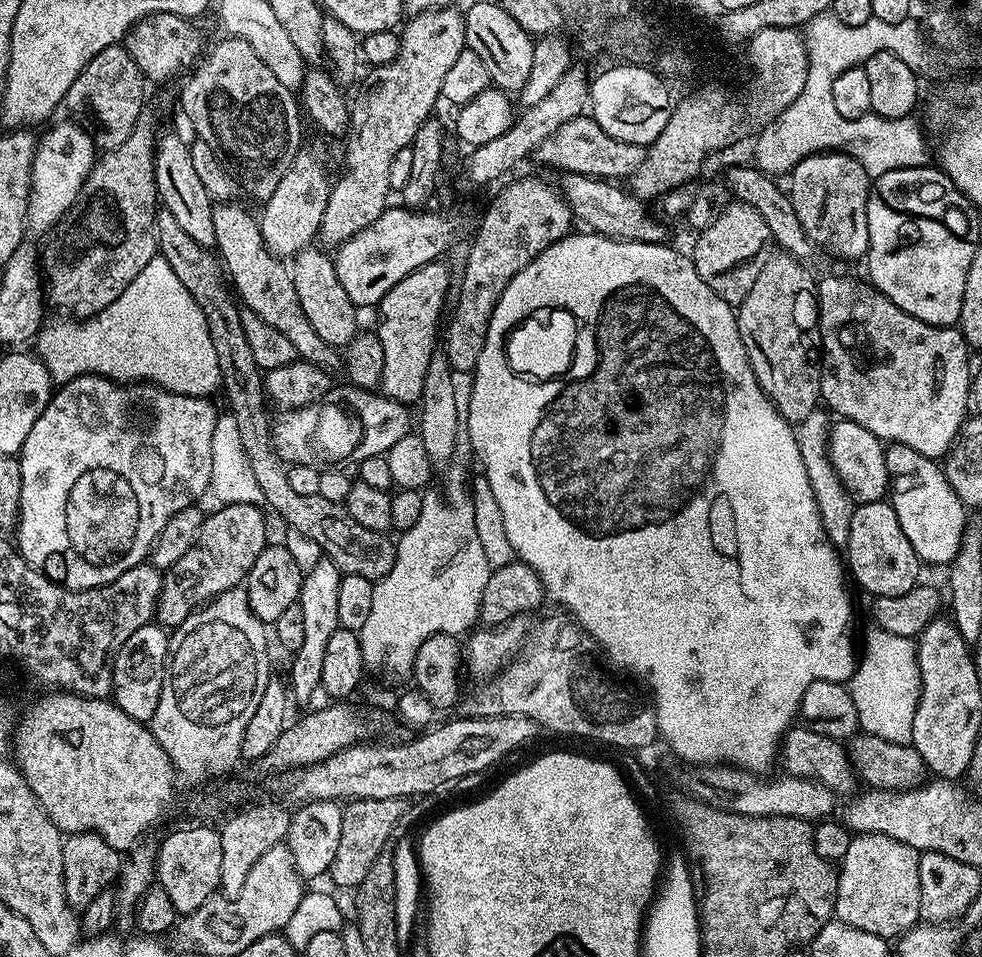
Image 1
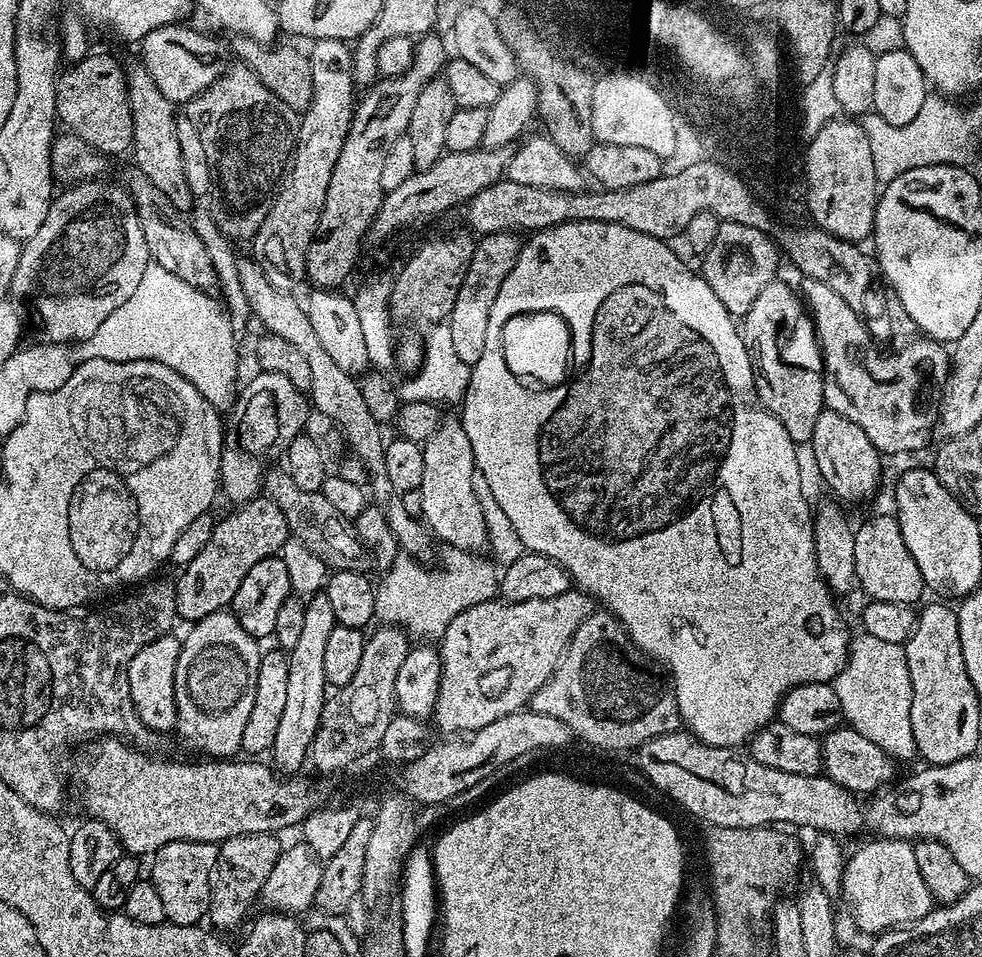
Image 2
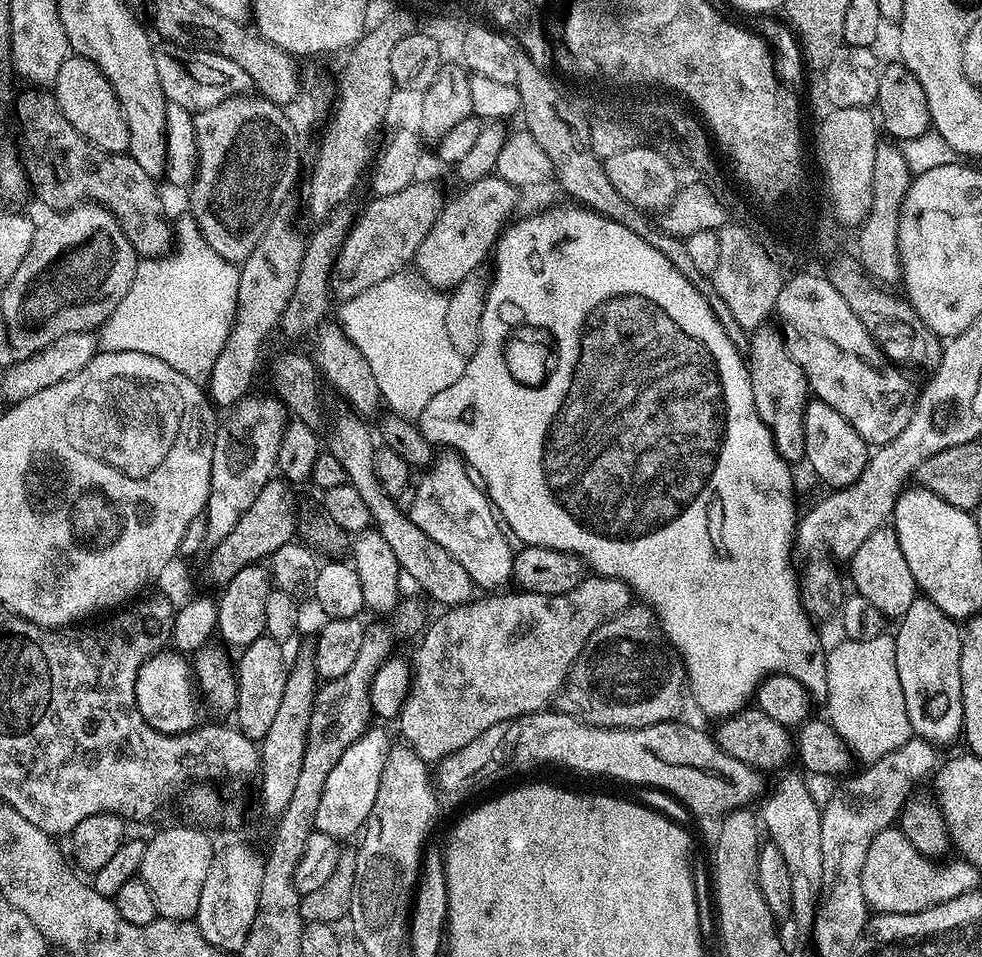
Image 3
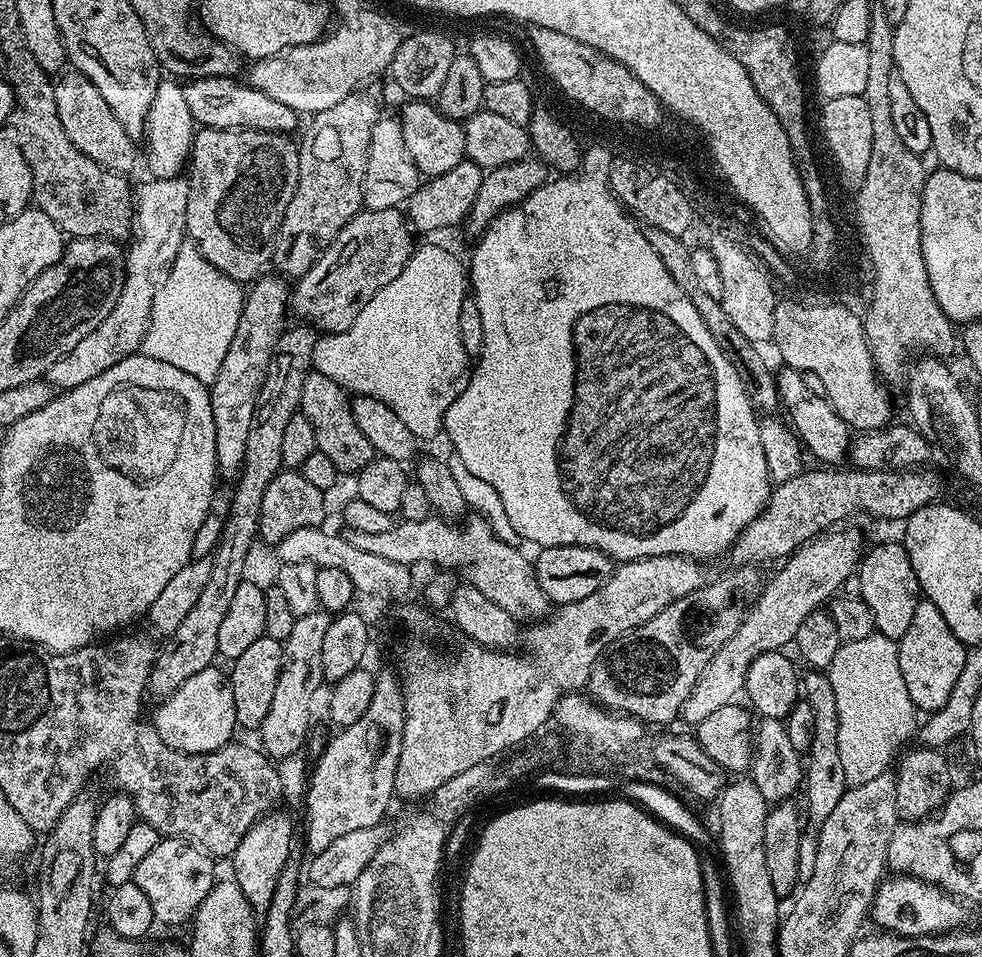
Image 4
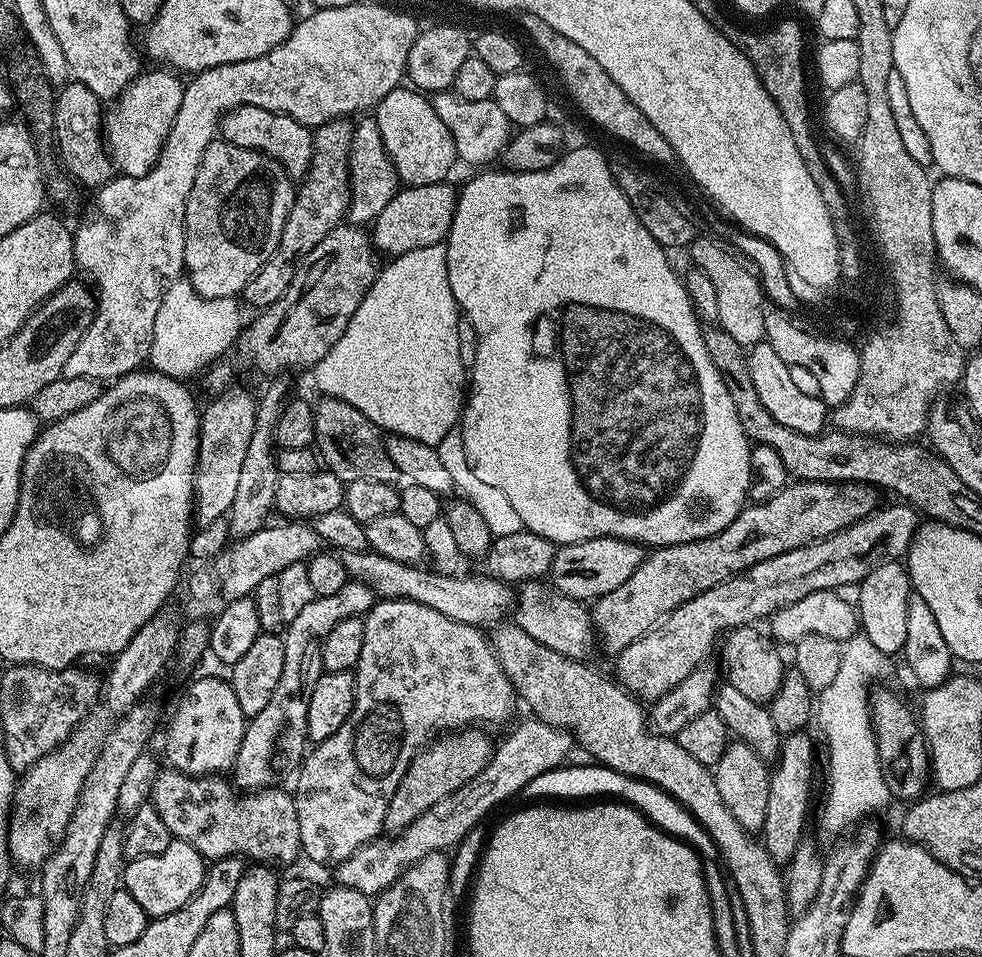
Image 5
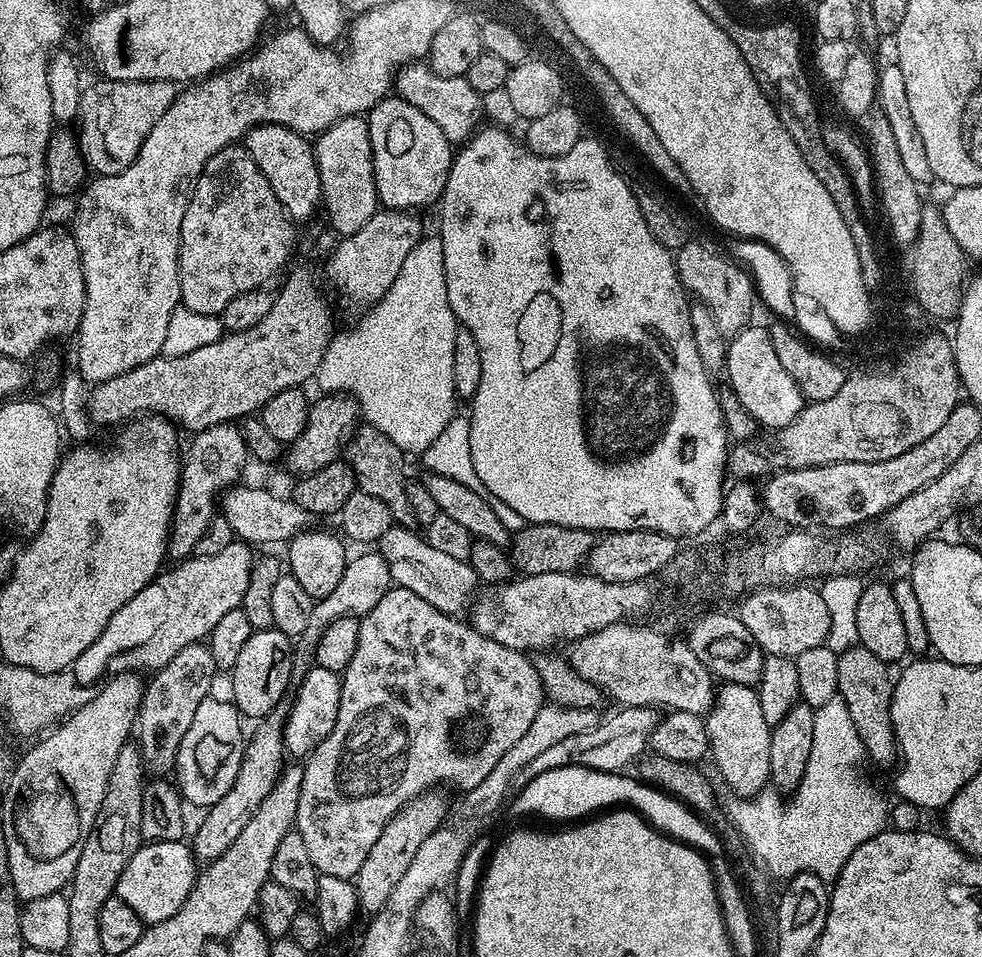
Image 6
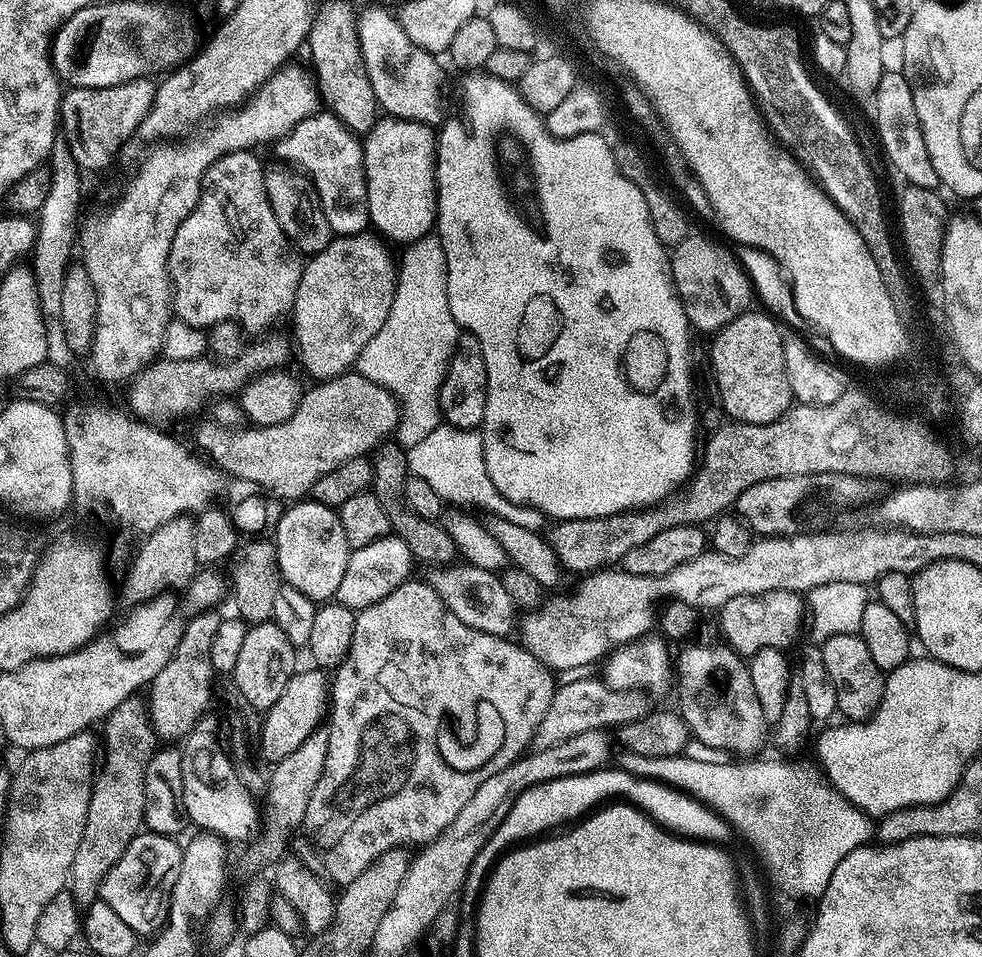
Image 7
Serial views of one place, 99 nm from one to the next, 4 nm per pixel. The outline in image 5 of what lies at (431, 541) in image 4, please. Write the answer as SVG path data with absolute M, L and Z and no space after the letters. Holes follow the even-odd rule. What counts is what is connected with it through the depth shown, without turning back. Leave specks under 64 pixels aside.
M524 582L518 588L518 603L514 608L514 624L531 638L556 650L568 659L587 661L592 647L597 647L598 637L592 626L589 609L579 600L561 596L544 582Z

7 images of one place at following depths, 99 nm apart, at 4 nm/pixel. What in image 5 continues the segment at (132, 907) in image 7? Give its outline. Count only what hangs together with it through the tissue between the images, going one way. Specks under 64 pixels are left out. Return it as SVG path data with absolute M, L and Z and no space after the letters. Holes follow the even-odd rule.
M173 838L162 854L150 854L146 858L129 860L124 865L122 886L142 905L150 918L174 914L204 885L206 861L186 842Z

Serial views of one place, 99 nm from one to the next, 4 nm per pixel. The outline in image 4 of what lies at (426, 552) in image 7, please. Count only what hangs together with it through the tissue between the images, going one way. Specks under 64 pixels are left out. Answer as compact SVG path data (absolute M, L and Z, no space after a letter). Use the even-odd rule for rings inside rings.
M315 370L309 372L302 386L298 412L305 416L310 426L314 426L316 451L326 454L340 474L360 472L370 461L376 459L378 453L372 449L370 442L366 442L366 434L358 430L358 422L354 422L349 393L339 388L330 378L326 378L326 374Z

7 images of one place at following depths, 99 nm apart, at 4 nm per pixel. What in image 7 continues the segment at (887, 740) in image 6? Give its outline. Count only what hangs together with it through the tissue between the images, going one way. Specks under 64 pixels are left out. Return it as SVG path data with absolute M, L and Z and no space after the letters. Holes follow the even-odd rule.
M855 632L836 634L824 643L819 652L819 659L823 661L837 694L837 713L848 722L867 722L882 702L886 673L878 666L878 662L874 662L864 639Z

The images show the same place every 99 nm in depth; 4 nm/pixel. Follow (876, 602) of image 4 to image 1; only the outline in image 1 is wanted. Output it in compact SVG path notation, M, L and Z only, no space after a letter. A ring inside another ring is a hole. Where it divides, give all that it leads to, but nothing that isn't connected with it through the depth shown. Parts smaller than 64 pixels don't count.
M887 499L857 504L854 519L850 521L846 568L851 579L856 579L872 598L901 596L917 587L919 580L916 579L920 576L922 561L918 554L914 554L914 546L910 546L910 541L898 523L898 514L894 514L894 506Z

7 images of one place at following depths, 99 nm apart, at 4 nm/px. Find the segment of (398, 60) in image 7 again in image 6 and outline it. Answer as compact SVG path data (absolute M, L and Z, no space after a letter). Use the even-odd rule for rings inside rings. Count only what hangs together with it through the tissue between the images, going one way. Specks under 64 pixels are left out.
M413 62L405 64L399 72L396 73L394 81L395 91L401 100L410 102L410 106L418 106L418 110L422 110L422 114L426 114L426 118L430 118L430 122L434 122L438 126L438 130L442 130L442 134L446 134L446 138L454 146L463 145L472 139L474 133L481 127L480 119L484 116L484 104L481 93L475 92L470 86L467 76L455 76L454 78L446 78L442 74L438 74L427 63Z

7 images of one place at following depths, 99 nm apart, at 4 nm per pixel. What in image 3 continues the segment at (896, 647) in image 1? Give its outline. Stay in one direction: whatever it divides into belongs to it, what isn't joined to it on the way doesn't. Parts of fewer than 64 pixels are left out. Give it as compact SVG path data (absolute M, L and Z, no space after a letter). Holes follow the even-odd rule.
M881 634L878 638L865 640L845 639L827 653L826 663L828 666L827 719L859 759L861 756L864 762L881 760L886 754L902 747L907 740L913 739L910 718L906 714L906 698L902 696L902 682L898 680L896 641L891 635Z

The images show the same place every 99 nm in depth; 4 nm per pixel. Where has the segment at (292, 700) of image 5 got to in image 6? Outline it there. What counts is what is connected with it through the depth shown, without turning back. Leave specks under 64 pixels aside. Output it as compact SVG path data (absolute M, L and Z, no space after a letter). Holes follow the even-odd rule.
M364 550L361 556L353 555L349 559L346 570L342 570L342 578L338 581L338 586L326 598L315 601L310 614L310 622L306 625L306 630L295 641L294 651L292 653L292 674L293 677L300 678L310 667L310 661L313 659L318 638L322 638L322 630L334 622L334 618L343 616L361 617L365 616L382 598L393 588L390 566L384 561L384 557L376 550ZM282 702L253 727L256 728L253 732L251 729L244 746L244 757L238 766L238 778L234 778L234 786L230 786L223 798L203 813L204 821L197 826L196 837L190 840L193 853L201 861L213 860L230 850L230 842L234 842L234 838L242 834L246 822L254 818L254 810L262 806L262 798L266 798L274 782L278 782L280 773L286 767L284 726L288 723L288 713L289 705Z

